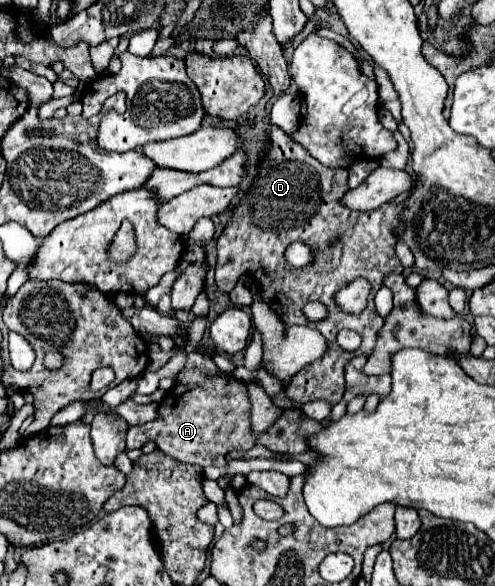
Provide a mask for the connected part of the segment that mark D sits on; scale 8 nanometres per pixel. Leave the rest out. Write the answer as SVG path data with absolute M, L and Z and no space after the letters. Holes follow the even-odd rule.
M269 126L269 138L273 142L269 156L261 164L261 172L255 178L249 192L237 204L227 222L223 234L217 240L217 266L215 284L221 292L235 288L241 274L251 274L261 290L263 300L279 314L287 326L311 326L327 338L327 352L317 362L301 368L289 382L285 394L299 402L325 400L337 404L345 392L345 366L355 356L339 348L335 334L341 328L349 328L361 334L363 342L375 342L385 320L375 310L375 294L383 284L383 276L389 272L403 272L401 262L395 256L395 230L403 228L401 212L405 204L385 204L377 210L359 212L343 206L343 194L347 188L347 170L329 168L317 162L301 144L293 142L281 128ZM301 240L313 250L313 262L303 268L291 268L283 252L291 242ZM363 276L371 282L373 290L367 308L357 316L347 316L337 310L333 294L337 286ZM307 302L321 302L327 308L327 316L319 322L309 320L303 314Z

